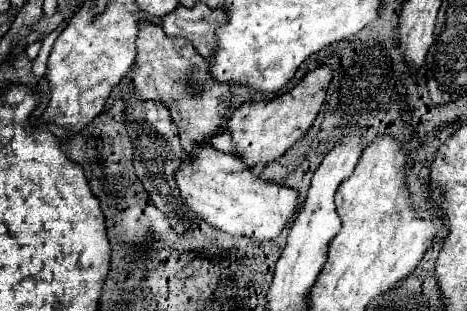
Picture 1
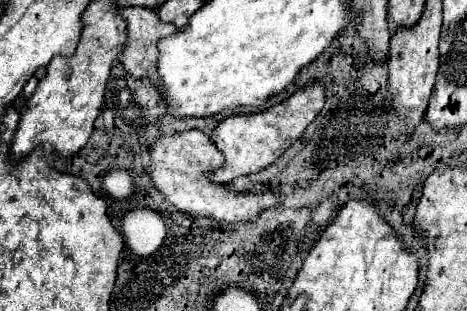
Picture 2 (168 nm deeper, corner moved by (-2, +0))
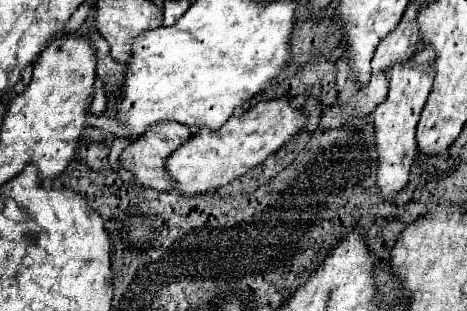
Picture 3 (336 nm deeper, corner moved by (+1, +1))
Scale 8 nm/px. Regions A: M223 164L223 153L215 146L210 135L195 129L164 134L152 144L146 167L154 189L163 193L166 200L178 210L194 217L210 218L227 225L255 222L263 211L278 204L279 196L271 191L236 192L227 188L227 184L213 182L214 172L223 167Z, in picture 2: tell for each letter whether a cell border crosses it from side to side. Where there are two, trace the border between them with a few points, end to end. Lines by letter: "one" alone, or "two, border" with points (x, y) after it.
A: one

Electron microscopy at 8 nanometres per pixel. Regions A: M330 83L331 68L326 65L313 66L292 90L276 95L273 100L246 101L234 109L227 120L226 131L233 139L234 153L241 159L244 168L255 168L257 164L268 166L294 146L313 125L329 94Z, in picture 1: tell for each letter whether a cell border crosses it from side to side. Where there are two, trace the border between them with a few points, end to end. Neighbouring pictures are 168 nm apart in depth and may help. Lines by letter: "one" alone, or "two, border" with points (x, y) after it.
A: one

